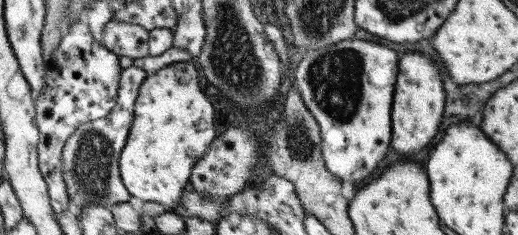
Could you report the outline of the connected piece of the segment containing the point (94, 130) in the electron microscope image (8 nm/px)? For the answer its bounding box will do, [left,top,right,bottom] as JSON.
[62,66,147,210]

